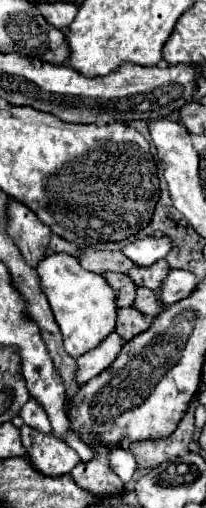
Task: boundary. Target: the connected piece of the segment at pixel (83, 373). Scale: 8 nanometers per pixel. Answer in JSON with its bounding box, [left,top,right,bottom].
[76,332,126,384]

